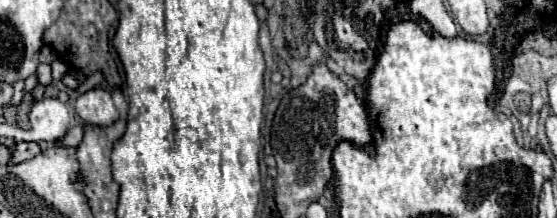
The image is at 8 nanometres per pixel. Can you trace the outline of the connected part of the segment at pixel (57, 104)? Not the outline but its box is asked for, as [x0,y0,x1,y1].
[30,98,70,142]

